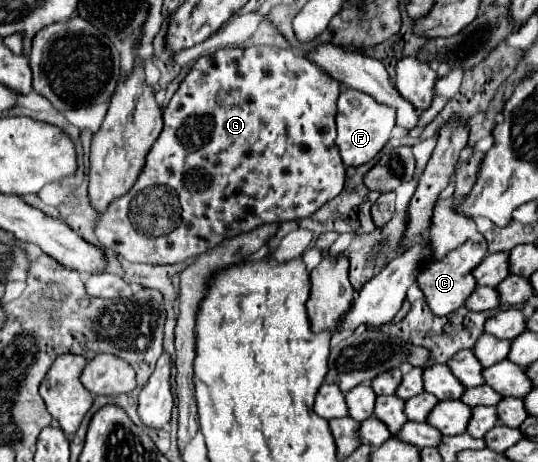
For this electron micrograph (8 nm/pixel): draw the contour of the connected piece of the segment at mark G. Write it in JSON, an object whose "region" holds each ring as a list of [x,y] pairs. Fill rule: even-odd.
{"region":[[[234,47],[200,57],[164,109],[164,129],[136,185],[98,217],[96,237],[128,261],[172,265],[260,225],[310,217],[344,187],[346,169],[334,145],[338,85],[292,49]]]}

